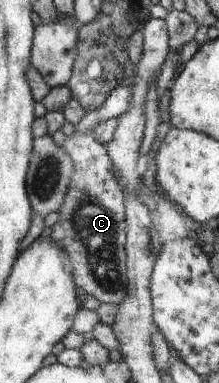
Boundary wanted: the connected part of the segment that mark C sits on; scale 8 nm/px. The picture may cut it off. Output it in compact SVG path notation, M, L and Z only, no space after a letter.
M74 132L65 139L62 148L73 161L74 173L59 209L60 218L52 227L49 241L60 245L67 252L73 265L74 280L83 295L94 295L101 304L119 305L127 296L127 253L124 253L127 225L124 223L124 195L112 173L113 161L110 161L111 156L106 153L104 144L96 141L92 132Z

